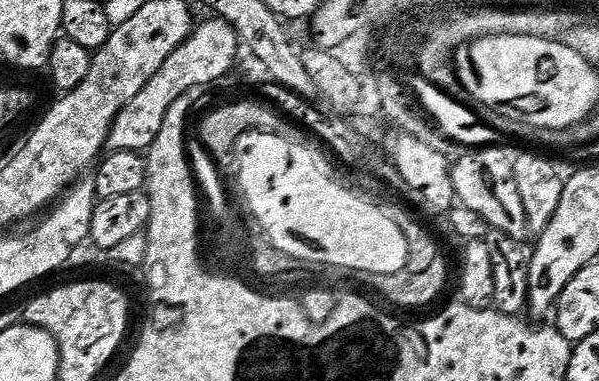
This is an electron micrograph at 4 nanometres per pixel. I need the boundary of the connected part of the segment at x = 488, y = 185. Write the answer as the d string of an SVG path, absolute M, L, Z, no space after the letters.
M491 148L472 149L463 158L453 162L451 176L458 205L473 208L473 212L477 212L477 216L481 216L481 220L485 220L490 229L505 232L505 236L526 239L529 229L525 205L517 190L512 159L503 150L487 149Z

